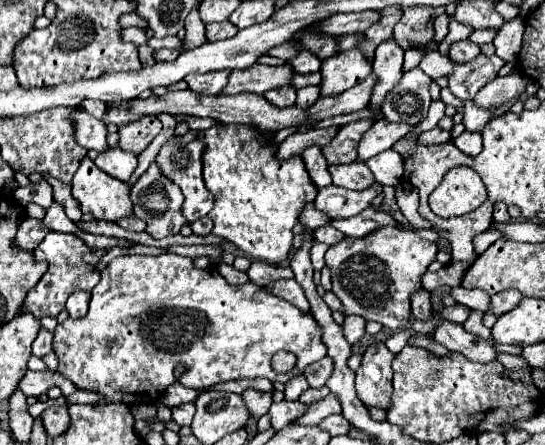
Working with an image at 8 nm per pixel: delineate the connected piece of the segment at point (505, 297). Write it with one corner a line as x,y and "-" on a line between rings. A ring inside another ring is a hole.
503,290
503,292
499,292
499,296
495,294
491,298
491,310
489,312
493,312
495,316
501,316
503,312
513,310
521,302
521,298
523,298
523,294
519,290

